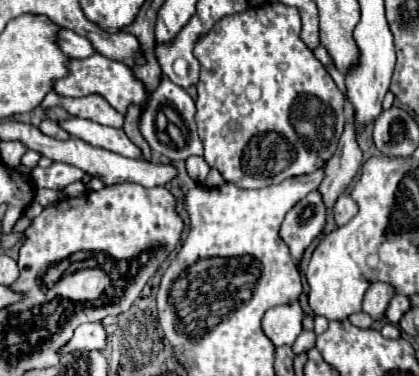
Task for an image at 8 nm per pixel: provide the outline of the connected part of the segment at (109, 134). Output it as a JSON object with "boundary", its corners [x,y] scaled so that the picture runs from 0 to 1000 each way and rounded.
{"boundary":[[[162,311],[162,316],[143,316],[138,332],[162,348],[172,364],[196,370],[224,391],[239,396],[258,396],[272,402],[291,418],[315,418],[315,423],[334,423],[334,396],[325,396],[325,386],[315,386],[315,375],[305,375],[301,354],[291,343],[272,343],[272,338],[253,338],[210,316],[191,316],[191,311]]]}

